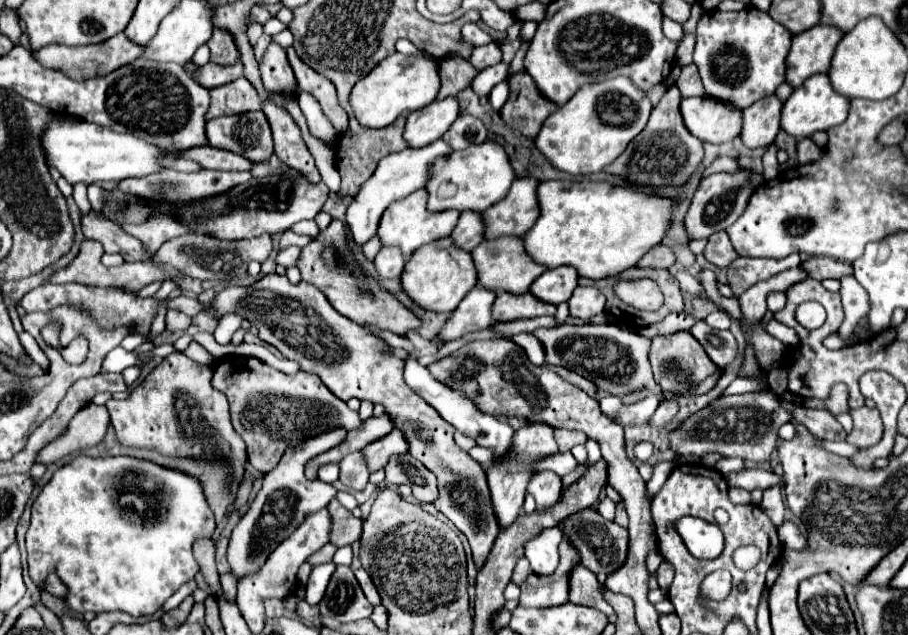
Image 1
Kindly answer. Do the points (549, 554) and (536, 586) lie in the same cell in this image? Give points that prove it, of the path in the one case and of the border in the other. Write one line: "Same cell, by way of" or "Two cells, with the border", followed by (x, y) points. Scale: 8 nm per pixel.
Two cells, with the border (532, 572), (547, 576), (552, 575), (556, 571), (560, 563), (558, 546), (562, 536)

